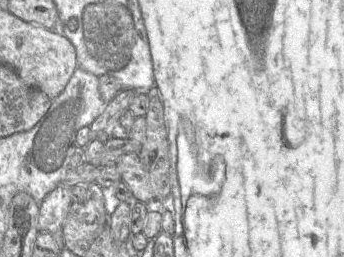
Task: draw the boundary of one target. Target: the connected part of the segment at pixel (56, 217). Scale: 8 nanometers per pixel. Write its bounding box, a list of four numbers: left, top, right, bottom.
[38,185,72,233]

